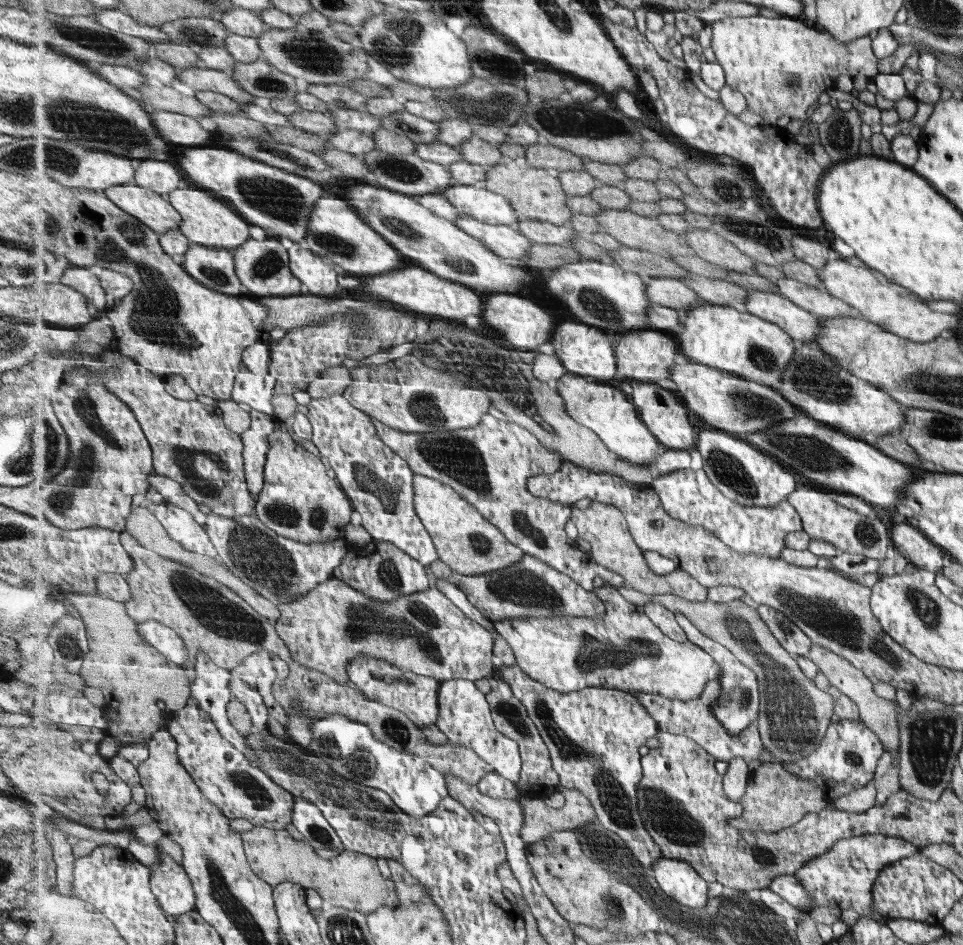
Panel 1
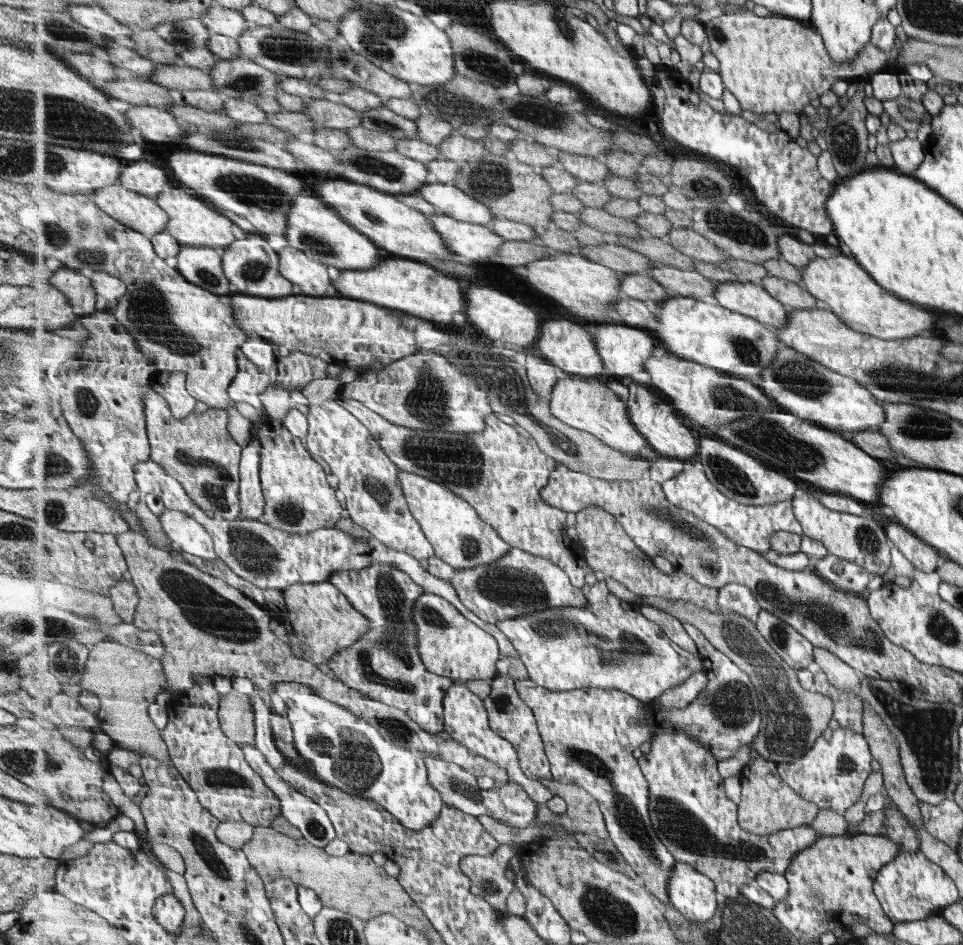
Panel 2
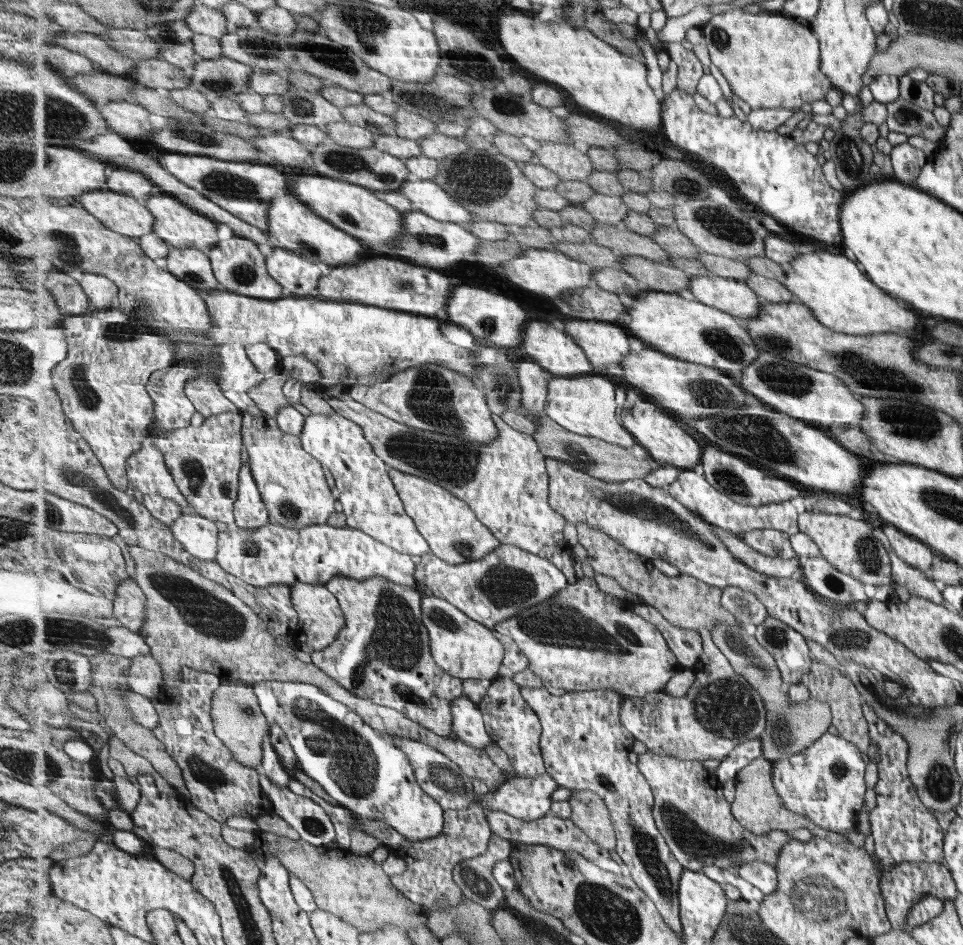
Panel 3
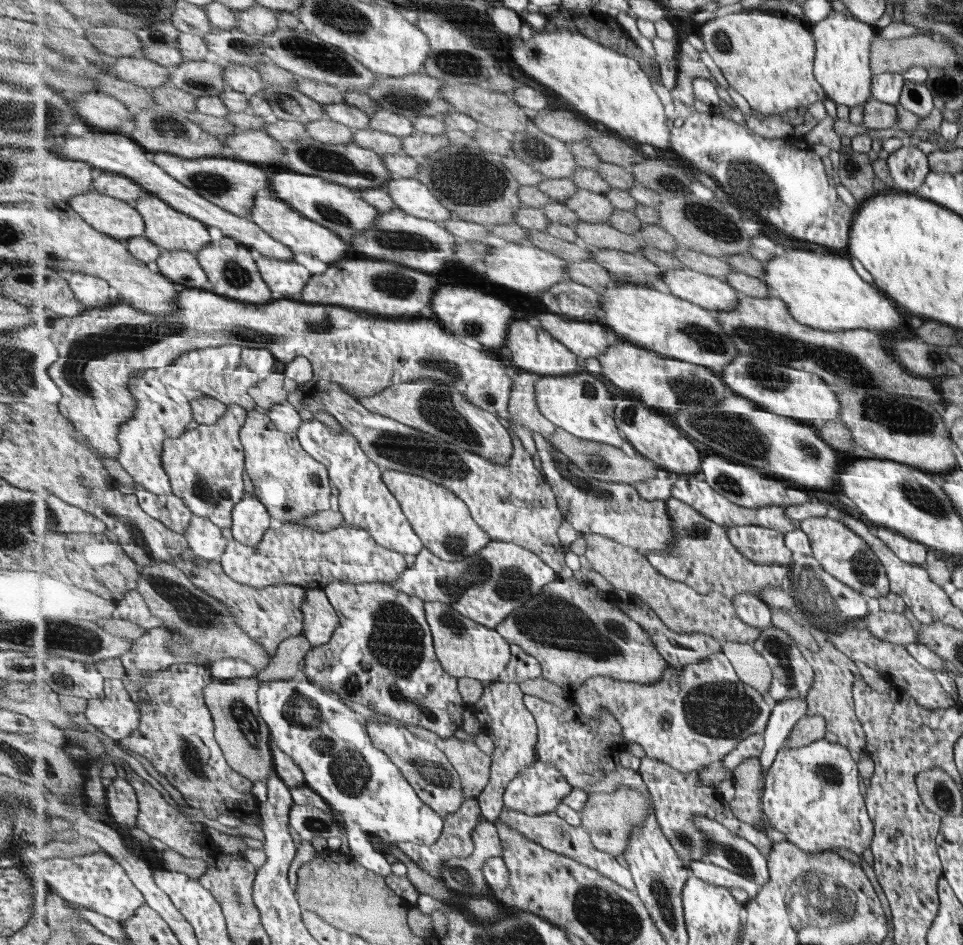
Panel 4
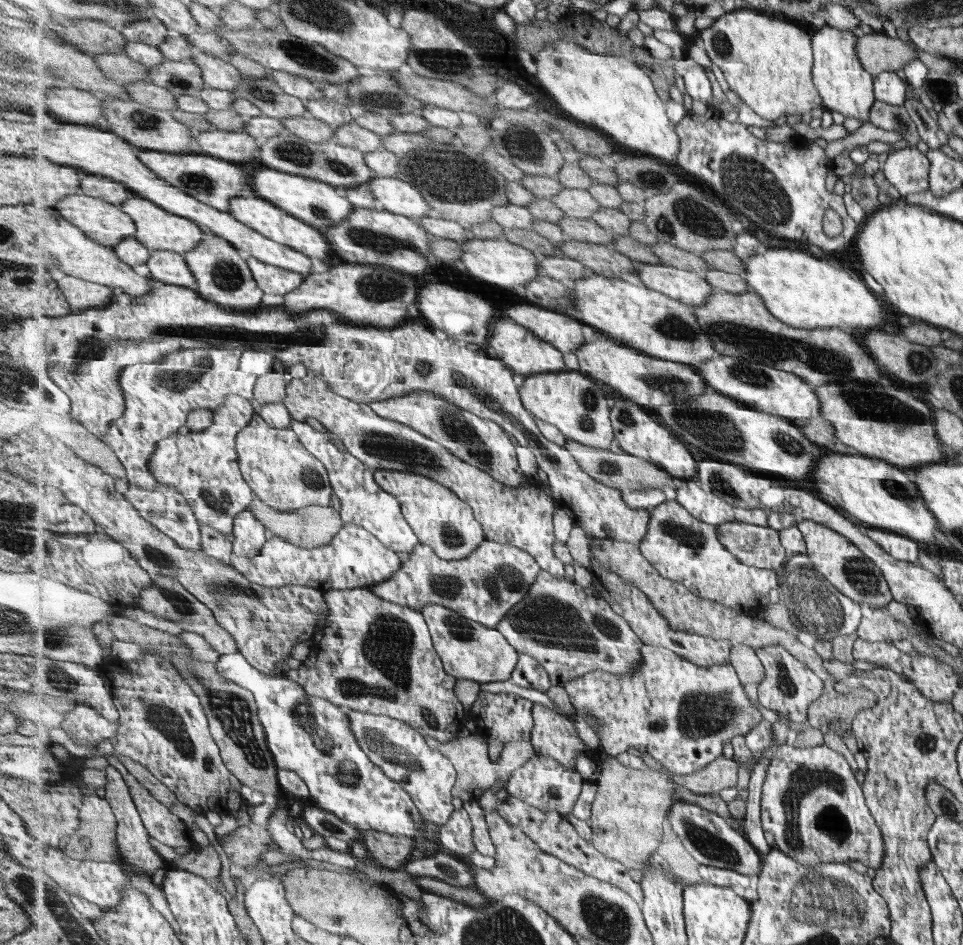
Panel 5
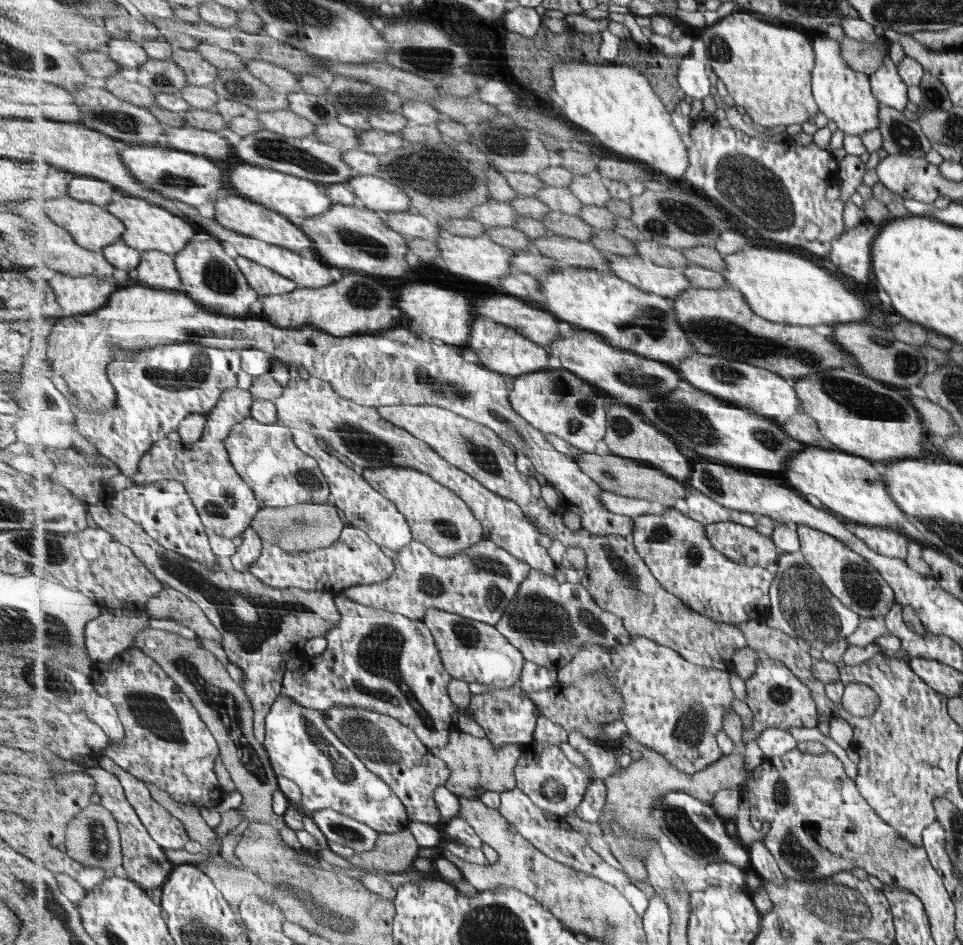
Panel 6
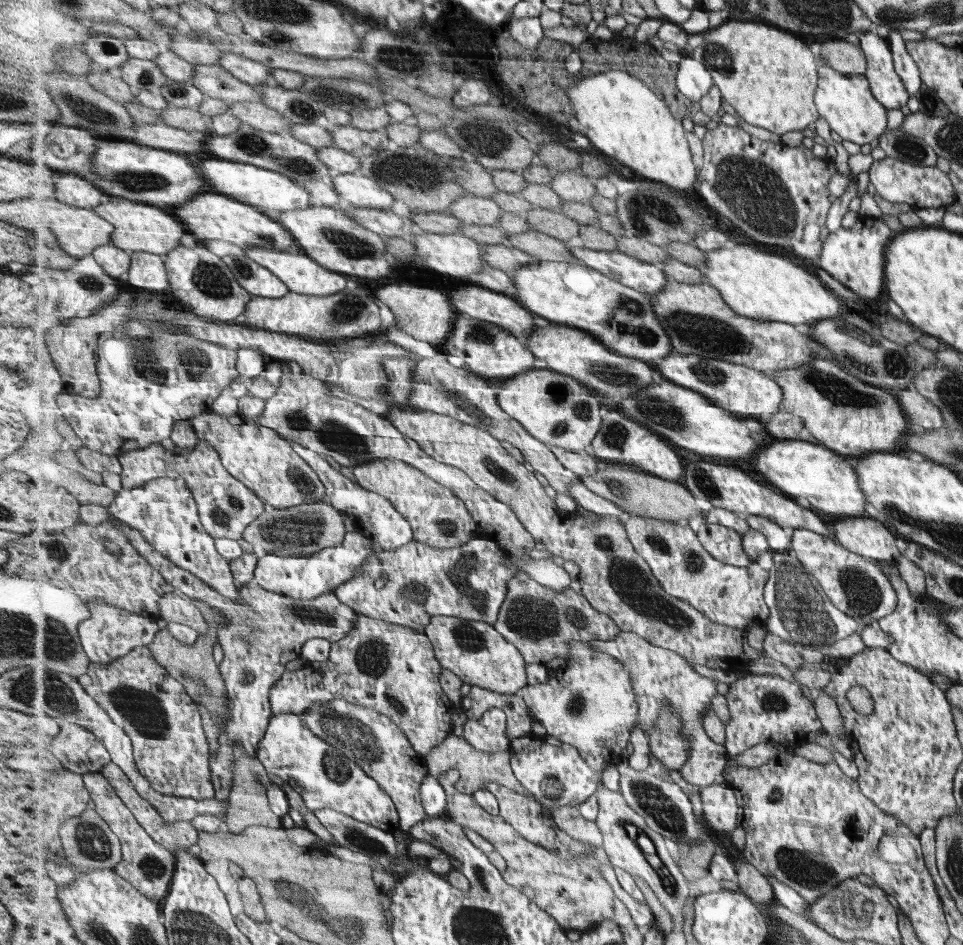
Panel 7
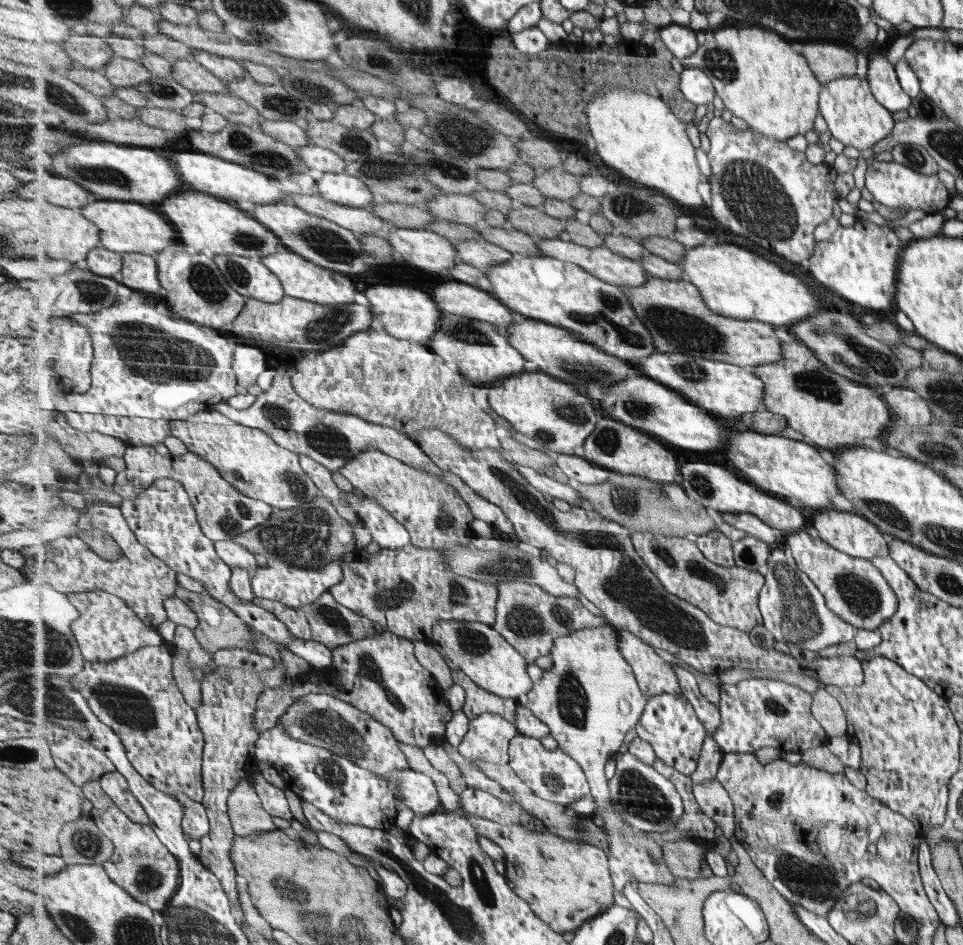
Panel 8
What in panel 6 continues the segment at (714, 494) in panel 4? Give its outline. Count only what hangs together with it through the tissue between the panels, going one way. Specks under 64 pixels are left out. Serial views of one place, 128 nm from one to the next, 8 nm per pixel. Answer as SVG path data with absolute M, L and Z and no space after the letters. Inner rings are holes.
M690 488L691 492L685 502L688 505L690 518L701 522L703 525L715 525L721 522L735 522L741 526L749 526L749 528L757 527L759 517L755 514L749 514L747 511L733 510L723 506L722 503L715 501L705 494L701 494L699 490Z

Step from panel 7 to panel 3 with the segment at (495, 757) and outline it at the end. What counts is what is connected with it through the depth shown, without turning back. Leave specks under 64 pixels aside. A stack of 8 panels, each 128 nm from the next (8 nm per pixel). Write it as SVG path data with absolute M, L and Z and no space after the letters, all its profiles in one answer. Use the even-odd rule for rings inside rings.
M127 544L125 548L135 564L134 580L147 596L146 622L140 632L152 648L152 656L162 668L165 686L181 684L184 667L217 674L221 678L221 686L251 686L254 681L261 680L311 683L322 688L335 700L346 703L383 736L418 740L436 748L473 777L476 785L483 782L491 789L506 780L504 771L489 758L484 749L469 746L459 738L437 735L411 720L403 711L377 706L373 701L353 694L315 663L299 660L270 633L264 618L225 586L219 586L194 568L162 552Z

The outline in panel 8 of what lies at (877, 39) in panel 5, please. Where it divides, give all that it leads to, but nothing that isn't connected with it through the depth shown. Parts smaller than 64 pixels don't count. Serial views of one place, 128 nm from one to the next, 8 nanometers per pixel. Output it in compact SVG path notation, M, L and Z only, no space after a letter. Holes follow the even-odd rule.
M804 42L798 44L798 51L810 62L823 85L835 79L855 77L857 56L841 46Z

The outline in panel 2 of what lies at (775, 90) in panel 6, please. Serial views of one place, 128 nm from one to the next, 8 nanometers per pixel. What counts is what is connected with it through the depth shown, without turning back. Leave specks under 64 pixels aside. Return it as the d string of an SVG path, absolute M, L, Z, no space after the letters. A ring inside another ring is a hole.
M752 11L725 13L705 25L710 52L719 60L724 85L739 100L742 110L756 114L802 114L803 108L809 106L811 100L821 98L825 92L829 92L837 80L852 81L867 74L879 73L884 70L889 56L870 42L867 48L861 50L854 63L836 63L829 56L821 34L811 28L805 28L801 21L774 14L761 18Z

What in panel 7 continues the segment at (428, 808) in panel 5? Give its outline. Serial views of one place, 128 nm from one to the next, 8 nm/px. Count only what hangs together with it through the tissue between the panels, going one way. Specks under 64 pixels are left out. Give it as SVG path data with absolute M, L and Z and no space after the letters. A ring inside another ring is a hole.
M335 699L331 702L316 702L302 717L305 726L313 734L323 737L334 747L339 747L391 795L397 804L403 832L409 833L415 825L429 818L419 795L424 778L430 774L426 755L422 755L412 745L405 732L387 715L373 707L366 708L344 699Z

